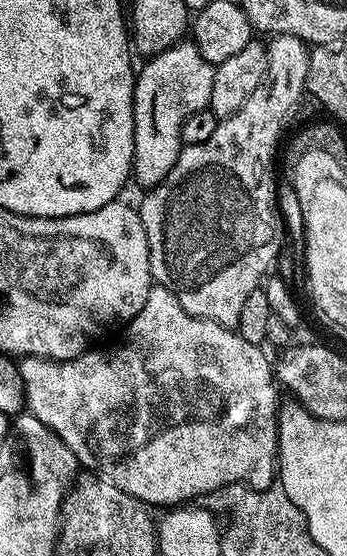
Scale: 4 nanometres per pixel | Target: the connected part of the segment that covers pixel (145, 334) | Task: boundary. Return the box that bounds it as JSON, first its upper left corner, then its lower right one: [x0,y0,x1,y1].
[19,286,278,506]

